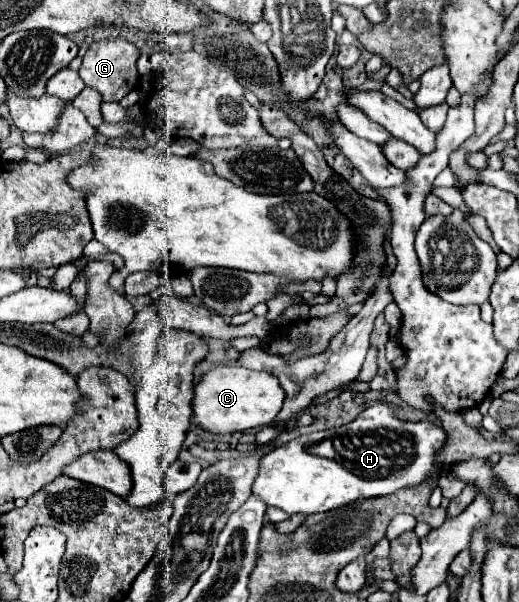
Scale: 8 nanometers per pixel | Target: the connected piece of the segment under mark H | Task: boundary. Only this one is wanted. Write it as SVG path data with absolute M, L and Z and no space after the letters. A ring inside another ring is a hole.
M377 402L377 404L365 408L349 424L343 424L337 428L325 428L325 430L307 434L307 436L299 436L295 440L289 440L277 448L273 448L271 452L263 454L263 458L259 458L259 474L253 482L251 494L255 498L261 498L267 506L281 508L289 514L301 512L305 516L335 510L339 506L345 506L345 504L351 504L351 502L363 500L363 498L389 496L389 494L397 492L399 488L417 486L431 474L433 462L435 462L433 454L439 450L439 446L443 446L443 440L445 440L445 432L441 426L435 426L431 422L415 422L415 424L401 422L393 416L391 406L387 406L385 402ZM325 438L333 440L335 450L337 450L335 458L321 458L321 456L311 454L311 446L319 444Z

